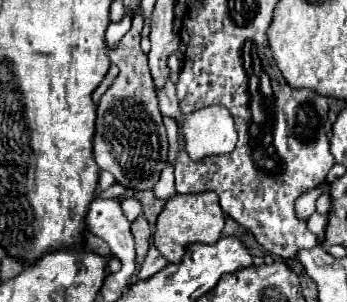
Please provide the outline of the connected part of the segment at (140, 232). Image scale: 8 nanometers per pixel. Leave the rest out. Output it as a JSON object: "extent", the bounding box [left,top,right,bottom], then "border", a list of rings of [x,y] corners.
{"extent":[132,216,152,262],"border":[[[138,216],[138,218],[132,222],[132,234],[134,234],[134,238],[136,238],[136,258],[138,258],[138,262],[142,262],[142,258],[144,258],[146,252],[148,252],[150,238],[152,238],[150,224],[146,222],[144,216]]]}

